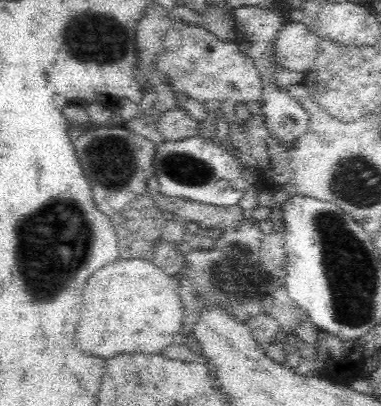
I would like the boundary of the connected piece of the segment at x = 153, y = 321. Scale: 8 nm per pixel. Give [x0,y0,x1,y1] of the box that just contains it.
[76,258,185,358]

